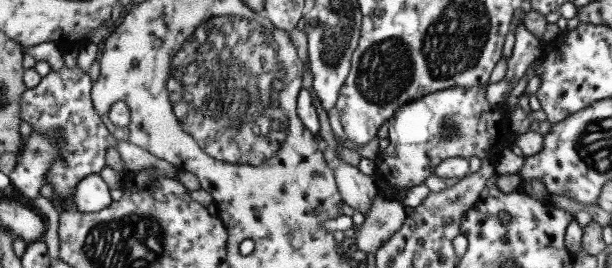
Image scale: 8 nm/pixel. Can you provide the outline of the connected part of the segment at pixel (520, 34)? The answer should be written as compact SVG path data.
M521 18L514 33L514 47L511 56L509 56L504 77L516 84L525 76L529 65L541 59L544 51L544 42L527 30L524 26L523 18Z

